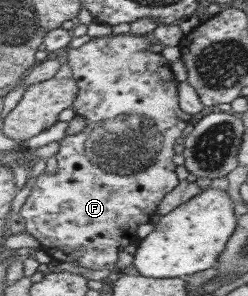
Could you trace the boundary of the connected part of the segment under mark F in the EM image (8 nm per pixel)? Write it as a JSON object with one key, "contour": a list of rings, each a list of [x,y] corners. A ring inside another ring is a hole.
{"contour":[[[130,32],[123,34],[109,34],[100,37],[93,37],[88,42],[78,48],[67,46],[66,63],[71,68],[71,77],[75,80],[77,94],[71,107],[75,115],[84,118],[86,126],[81,131],[75,131],[75,134],[67,134],[59,141],[56,159],[56,169],[53,173],[40,173],[30,189],[29,195],[19,209],[19,215],[25,221],[25,232],[33,236],[40,243],[40,247],[53,260],[60,263],[75,263],[87,269],[103,271],[103,269],[112,268],[117,261],[118,251],[122,251],[129,243],[133,243],[133,234],[138,225],[149,222],[149,218],[154,214],[161,198],[178,184],[175,176],[175,164],[171,160],[177,151],[175,139],[181,135],[181,130],[190,123],[192,115],[179,109],[177,96],[177,82],[169,68],[169,63],[161,56],[161,53],[153,53],[147,49],[149,44],[153,44],[145,36],[134,35]]]}

